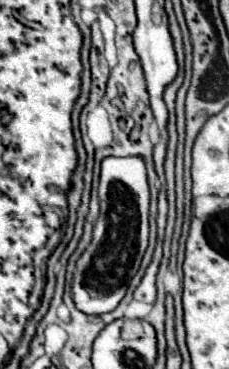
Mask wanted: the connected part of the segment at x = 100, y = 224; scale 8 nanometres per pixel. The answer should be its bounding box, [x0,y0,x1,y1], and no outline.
[73,158,149,314]

